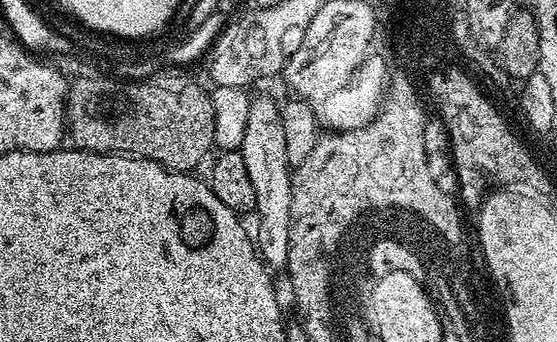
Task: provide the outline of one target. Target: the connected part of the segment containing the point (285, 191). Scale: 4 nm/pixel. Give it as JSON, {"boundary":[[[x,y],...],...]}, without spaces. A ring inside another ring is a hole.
{"boundary":[[[254,94],[249,100],[250,108],[247,110],[246,133],[240,148],[243,165],[247,165],[247,177],[251,177],[251,189],[255,189],[255,216],[257,215],[257,235],[255,231],[255,246],[264,262],[288,264],[289,261],[289,226],[291,225],[291,185],[293,176],[291,164],[287,157],[287,137],[283,133],[281,120],[281,107],[269,95]]]}

